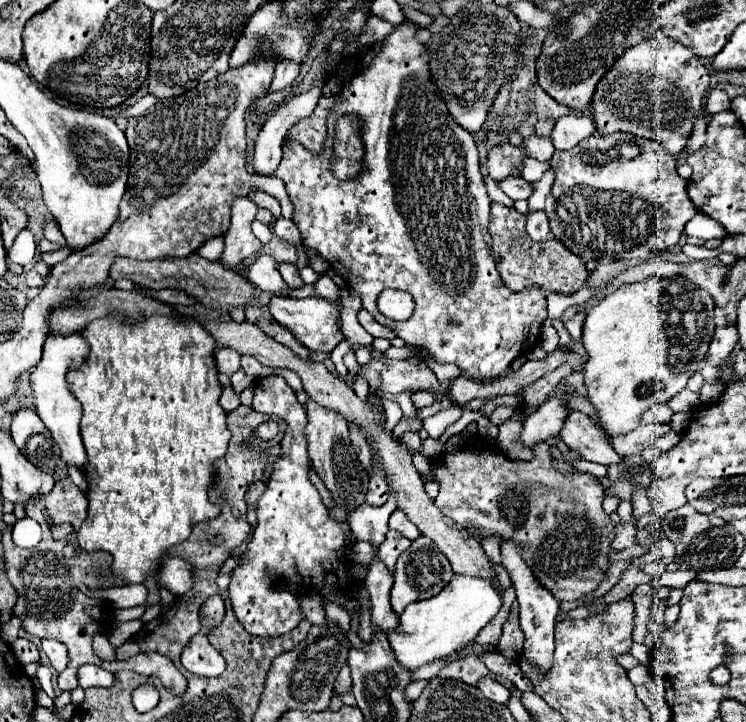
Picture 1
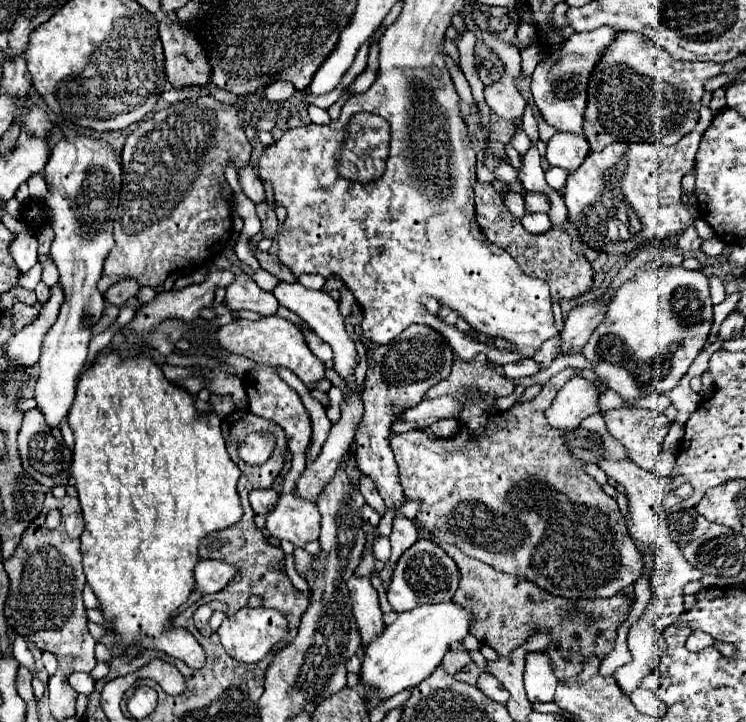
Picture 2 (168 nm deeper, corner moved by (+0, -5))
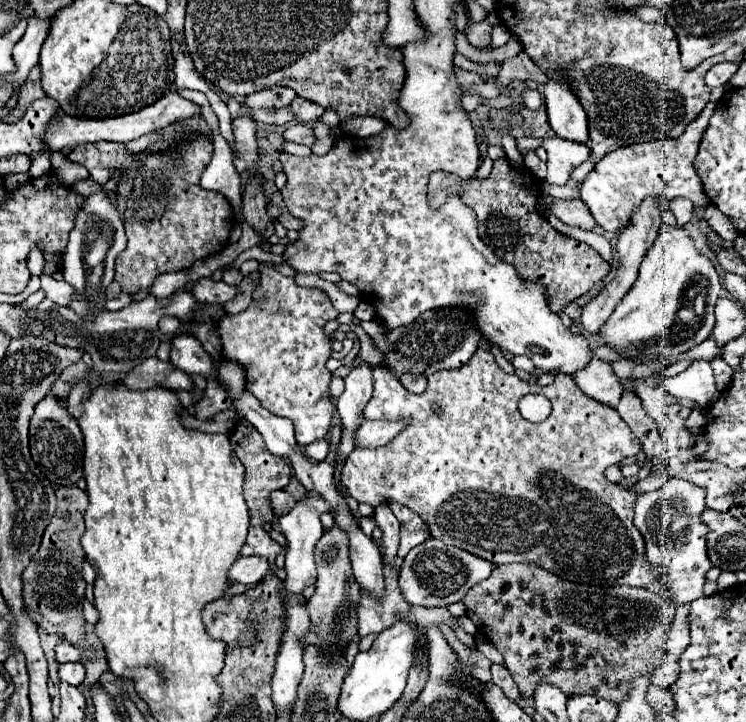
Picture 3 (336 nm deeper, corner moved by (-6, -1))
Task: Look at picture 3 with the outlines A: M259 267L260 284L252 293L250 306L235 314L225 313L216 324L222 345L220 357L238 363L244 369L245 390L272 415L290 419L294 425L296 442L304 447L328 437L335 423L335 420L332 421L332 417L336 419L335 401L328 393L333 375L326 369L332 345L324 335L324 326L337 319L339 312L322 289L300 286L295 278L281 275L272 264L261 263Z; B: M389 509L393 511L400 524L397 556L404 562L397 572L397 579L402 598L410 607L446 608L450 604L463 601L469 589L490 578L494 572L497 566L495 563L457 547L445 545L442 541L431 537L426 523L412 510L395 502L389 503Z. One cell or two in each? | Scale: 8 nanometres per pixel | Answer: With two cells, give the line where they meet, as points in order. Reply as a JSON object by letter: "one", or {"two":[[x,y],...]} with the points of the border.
{"A":"one","B":{"two":[[430,537],[412,548],[405,555],[404,559]]}}

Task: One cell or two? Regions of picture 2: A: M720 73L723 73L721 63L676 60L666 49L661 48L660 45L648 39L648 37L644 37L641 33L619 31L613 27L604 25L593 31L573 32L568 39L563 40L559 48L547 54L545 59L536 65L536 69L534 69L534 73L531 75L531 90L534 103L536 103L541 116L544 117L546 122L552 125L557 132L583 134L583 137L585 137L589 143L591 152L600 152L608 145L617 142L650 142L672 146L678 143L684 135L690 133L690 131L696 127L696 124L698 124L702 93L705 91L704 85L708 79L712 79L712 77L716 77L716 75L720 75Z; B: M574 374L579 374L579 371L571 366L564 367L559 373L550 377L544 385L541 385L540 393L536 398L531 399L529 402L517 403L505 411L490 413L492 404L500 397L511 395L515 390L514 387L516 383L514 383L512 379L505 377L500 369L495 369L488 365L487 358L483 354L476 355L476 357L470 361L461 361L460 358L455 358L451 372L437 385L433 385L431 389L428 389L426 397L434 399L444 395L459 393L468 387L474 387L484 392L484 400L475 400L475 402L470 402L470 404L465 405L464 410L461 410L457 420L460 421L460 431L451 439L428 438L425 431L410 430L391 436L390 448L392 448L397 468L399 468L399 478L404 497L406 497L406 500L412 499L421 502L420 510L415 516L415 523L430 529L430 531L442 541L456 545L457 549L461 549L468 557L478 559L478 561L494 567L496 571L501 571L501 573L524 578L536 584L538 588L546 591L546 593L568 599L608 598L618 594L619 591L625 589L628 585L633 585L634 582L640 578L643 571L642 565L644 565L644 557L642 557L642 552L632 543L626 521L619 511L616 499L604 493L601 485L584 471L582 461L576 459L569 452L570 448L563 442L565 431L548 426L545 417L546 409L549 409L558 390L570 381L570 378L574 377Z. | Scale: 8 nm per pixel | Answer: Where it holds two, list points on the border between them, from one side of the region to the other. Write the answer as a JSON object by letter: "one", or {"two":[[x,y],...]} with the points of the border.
{"A":{"two":[[618,30],[589,76],[586,96],[587,103],[582,115],[583,133]]},"B":"one"}

